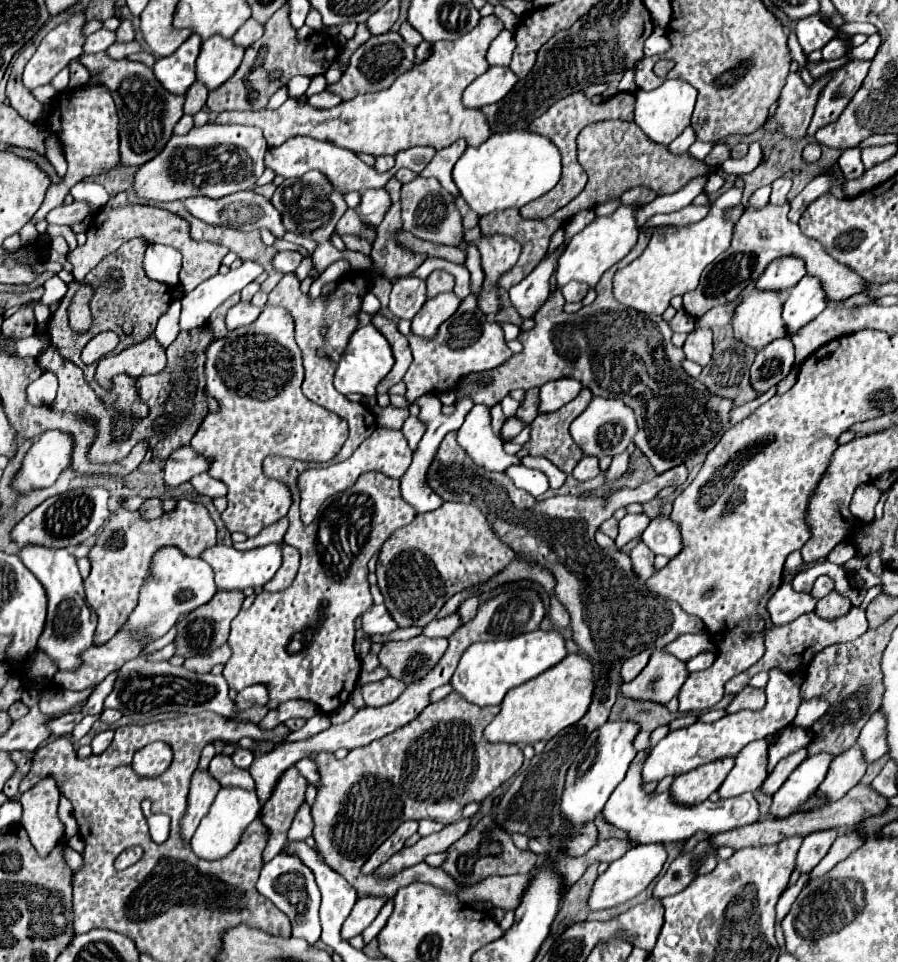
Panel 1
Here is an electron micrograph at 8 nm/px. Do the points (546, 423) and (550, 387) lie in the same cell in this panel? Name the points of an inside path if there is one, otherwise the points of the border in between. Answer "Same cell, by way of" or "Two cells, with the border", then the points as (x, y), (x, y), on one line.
Two cells, with the border (538, 415), (556, 412), (557, 410), (559, 410), (559, 408), (565, 406), (565, 404), (571, 402), (571, 400), (574, 400), (584, 387)

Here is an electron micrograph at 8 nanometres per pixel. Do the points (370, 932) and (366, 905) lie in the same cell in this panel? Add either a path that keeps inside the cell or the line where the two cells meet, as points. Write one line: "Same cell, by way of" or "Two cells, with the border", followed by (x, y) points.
Two cells, with the border (361, 935), (361, 932), (375, 920), (381, 908), (391, 898)

